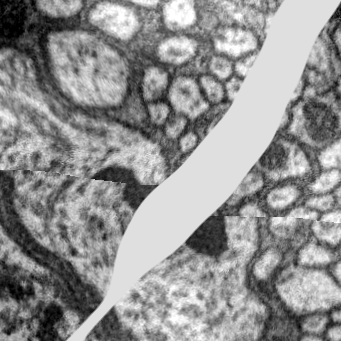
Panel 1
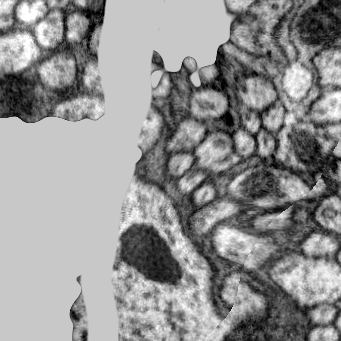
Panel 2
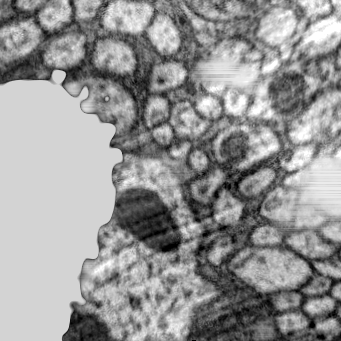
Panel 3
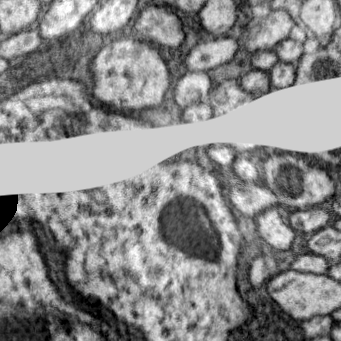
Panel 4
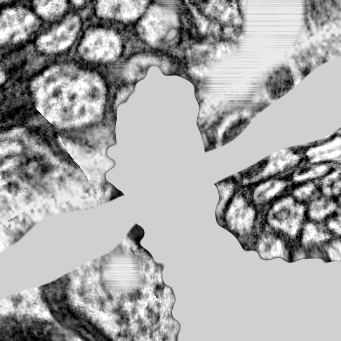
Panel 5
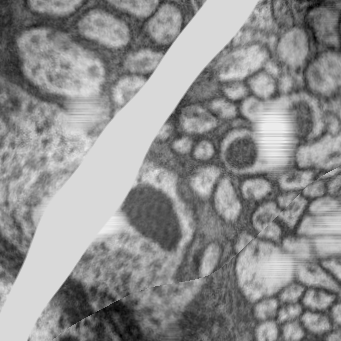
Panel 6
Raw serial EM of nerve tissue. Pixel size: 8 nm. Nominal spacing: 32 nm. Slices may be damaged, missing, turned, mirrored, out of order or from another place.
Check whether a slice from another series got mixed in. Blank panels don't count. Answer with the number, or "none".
none

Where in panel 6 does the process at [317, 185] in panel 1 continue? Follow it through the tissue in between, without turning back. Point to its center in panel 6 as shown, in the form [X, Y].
[291, 179]

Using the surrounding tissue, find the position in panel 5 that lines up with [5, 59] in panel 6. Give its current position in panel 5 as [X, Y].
[40, 132]

